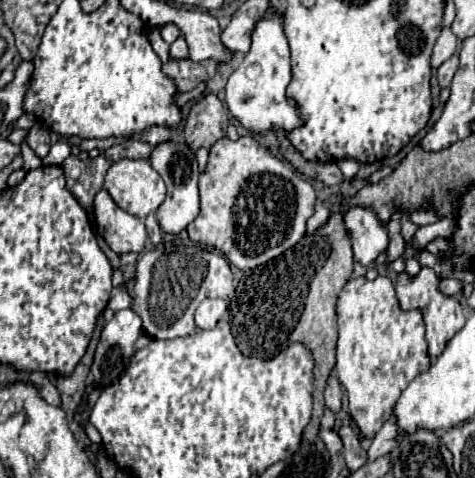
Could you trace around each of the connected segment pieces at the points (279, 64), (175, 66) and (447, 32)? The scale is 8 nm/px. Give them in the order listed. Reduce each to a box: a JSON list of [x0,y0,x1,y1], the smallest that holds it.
[[226,8,302,132],[162,60,218,92],[432,28,456,68]]

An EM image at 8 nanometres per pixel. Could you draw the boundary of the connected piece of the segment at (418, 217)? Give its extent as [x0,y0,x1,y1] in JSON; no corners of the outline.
[410,210,438,226]

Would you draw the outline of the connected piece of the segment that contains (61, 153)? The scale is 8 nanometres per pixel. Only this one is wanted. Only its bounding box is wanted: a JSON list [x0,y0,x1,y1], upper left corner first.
[50,140,70,164]

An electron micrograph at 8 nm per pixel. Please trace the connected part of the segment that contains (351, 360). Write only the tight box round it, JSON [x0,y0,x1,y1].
[336,276,430,440]

